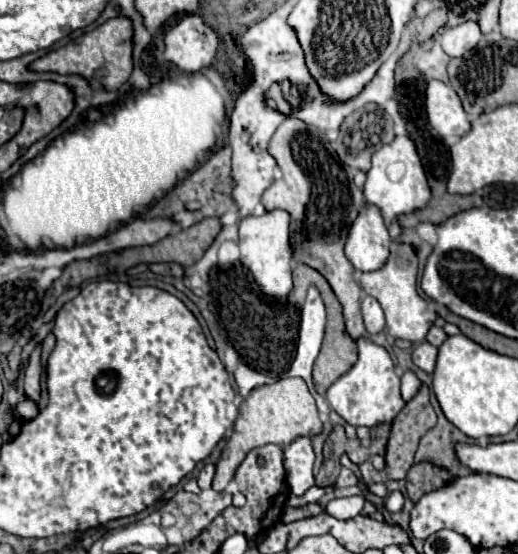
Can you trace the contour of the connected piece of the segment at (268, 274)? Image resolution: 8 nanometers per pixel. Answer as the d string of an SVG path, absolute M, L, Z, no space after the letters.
M281 209L265 213L261 217L247 217L239 223L239 251L241 263L253 275L261 293L287 299L293 281L291 281L291 243L289 243L289 217Z

